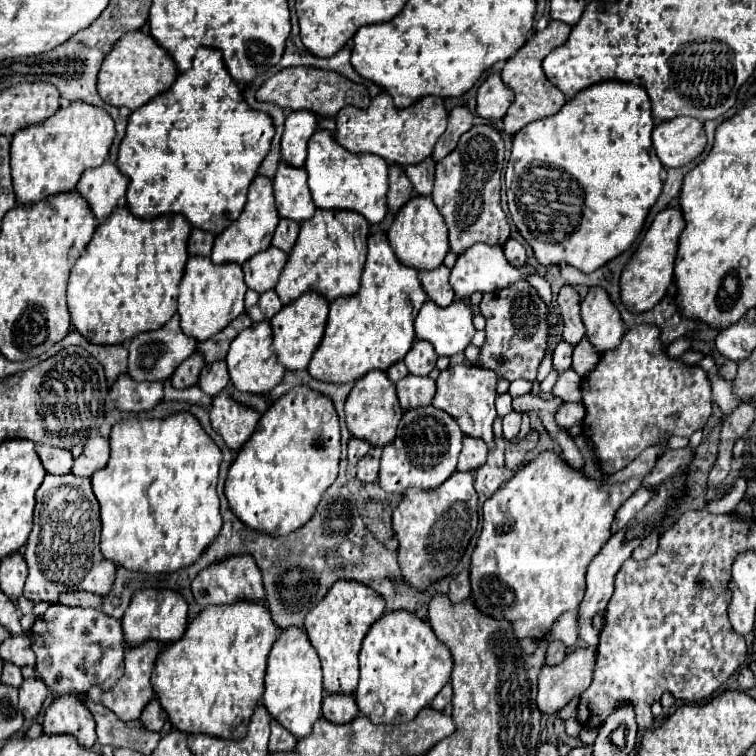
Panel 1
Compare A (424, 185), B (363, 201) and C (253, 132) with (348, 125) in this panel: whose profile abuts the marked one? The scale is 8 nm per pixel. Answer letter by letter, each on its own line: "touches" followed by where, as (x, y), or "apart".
A: touches (418, 162)
B: touches (358, 153)
C: apart

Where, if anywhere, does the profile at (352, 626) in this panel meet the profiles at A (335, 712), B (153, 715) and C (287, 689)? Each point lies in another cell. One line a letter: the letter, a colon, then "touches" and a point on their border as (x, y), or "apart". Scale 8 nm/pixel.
A: touches (339, 693)
B: apart
C: touches (318, 657)

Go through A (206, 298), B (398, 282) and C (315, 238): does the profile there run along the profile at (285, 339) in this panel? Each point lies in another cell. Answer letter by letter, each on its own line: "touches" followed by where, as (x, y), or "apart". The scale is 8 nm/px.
A: apart
B: touches (322, 338)
C: touches (309, 292)

